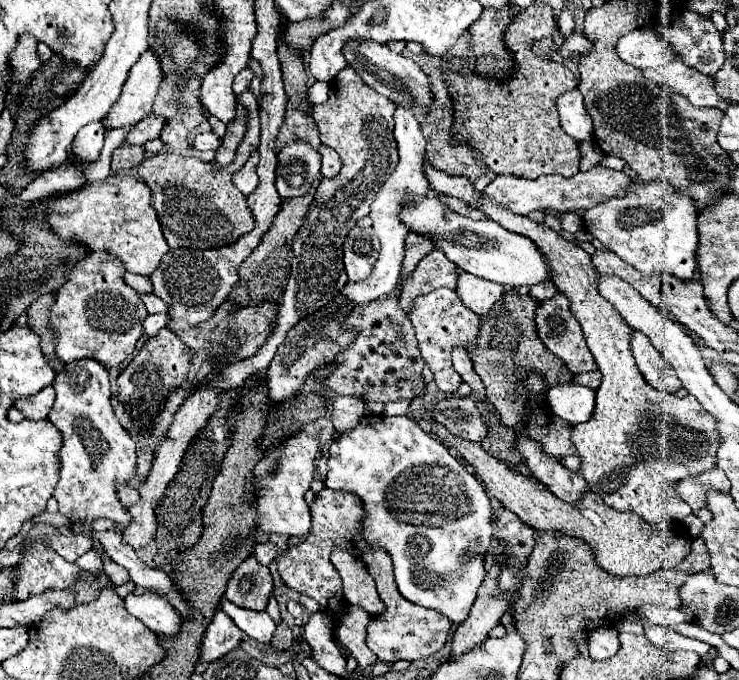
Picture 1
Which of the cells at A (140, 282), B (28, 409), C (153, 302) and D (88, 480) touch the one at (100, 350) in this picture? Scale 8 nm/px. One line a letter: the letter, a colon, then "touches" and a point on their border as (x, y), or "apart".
A: touches (128, 284)
B: apart
C: touches (143, 304)
D: touches (89, 358)

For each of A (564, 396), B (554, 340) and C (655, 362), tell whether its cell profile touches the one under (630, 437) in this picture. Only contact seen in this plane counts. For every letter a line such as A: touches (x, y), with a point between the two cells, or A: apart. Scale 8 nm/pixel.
A: touches (592, 412)
B: touches (580, 327)
C: touches (640, 372)

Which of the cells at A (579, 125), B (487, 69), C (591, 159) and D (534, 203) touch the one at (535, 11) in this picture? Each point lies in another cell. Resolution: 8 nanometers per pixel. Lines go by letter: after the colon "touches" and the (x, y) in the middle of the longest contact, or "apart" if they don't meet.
A: touches (558, 116)
B: touches (505, 48)
C: touches (579, 154)
D: touches (538, 176)

